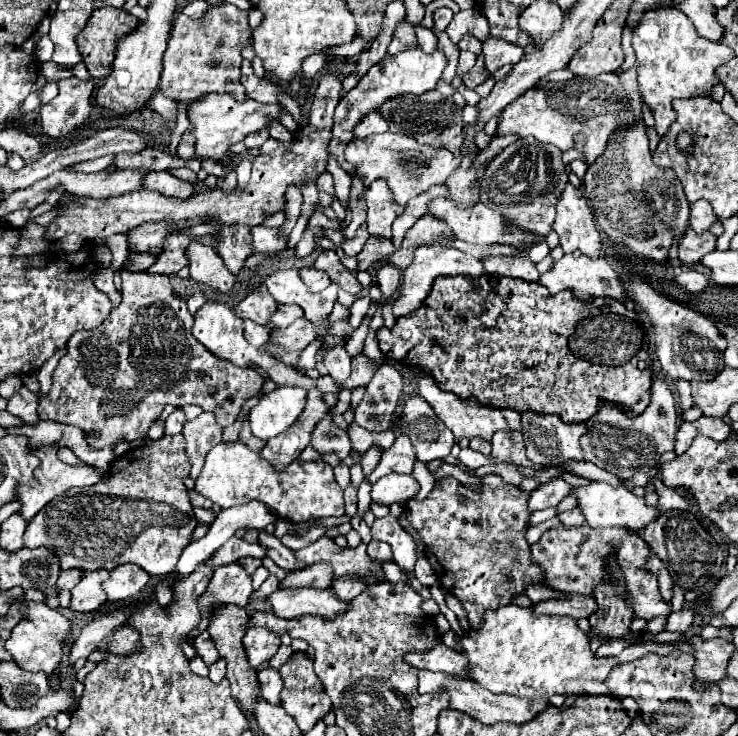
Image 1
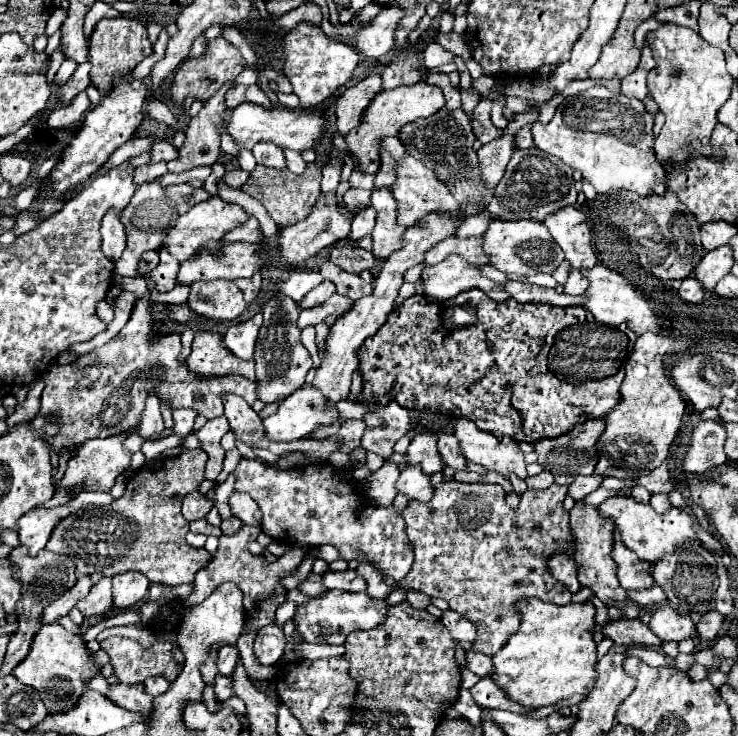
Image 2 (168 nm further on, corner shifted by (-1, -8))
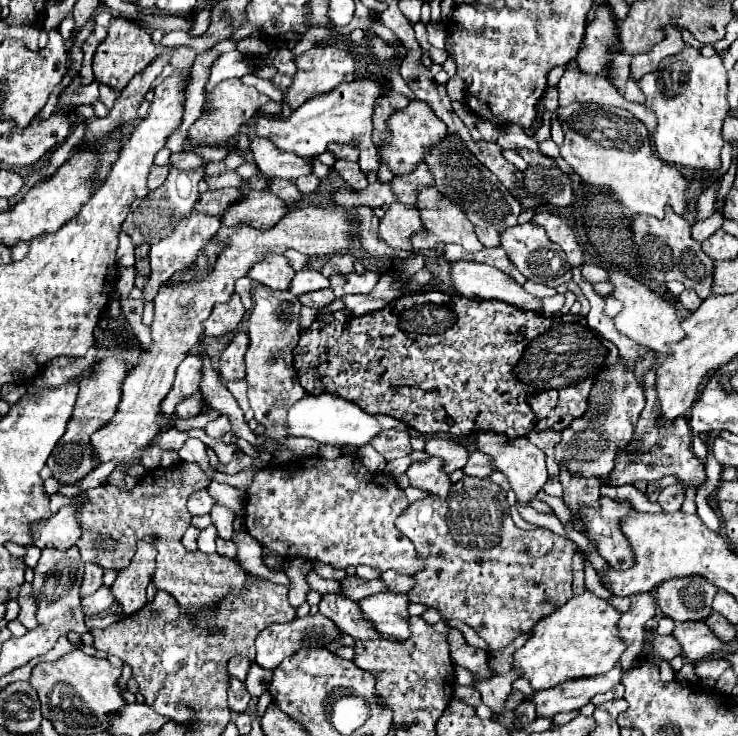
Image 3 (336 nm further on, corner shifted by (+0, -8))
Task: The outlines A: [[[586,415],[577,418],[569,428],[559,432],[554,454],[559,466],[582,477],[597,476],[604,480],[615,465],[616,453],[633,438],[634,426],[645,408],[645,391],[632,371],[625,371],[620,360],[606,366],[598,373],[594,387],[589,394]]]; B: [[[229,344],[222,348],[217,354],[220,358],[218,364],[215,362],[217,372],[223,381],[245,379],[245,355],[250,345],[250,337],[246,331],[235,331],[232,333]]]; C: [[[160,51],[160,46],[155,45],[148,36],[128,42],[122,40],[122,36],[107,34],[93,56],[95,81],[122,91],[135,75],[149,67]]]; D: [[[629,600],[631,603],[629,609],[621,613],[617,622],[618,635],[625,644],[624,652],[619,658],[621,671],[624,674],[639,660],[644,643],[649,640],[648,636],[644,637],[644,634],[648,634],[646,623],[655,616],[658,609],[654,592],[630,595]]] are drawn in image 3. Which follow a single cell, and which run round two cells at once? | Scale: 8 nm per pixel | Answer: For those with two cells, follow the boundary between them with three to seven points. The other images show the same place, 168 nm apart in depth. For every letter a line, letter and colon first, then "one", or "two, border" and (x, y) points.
A: one
B: one
C: one
D: one

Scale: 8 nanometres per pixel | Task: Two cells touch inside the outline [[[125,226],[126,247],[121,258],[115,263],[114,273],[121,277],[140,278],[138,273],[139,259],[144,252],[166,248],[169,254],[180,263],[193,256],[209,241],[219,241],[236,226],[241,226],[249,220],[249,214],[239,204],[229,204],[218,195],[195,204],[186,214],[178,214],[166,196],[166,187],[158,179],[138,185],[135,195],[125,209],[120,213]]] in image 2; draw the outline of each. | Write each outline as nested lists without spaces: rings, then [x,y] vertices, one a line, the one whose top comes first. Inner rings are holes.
[[[158,179],[138,185],[135,195],[125,209],[120,213],[122,224],[125,226],[126,247],[121,258],[115,263],[114,273],[121,277],[140,278],[138,273],[139,259],[144,252],[159,252],[163,248],[164,237],[173,228],[179,219],[176,207],[172,207],[166,196],[166,187]]]
[[[218,195],[210,196],[210,199],[195,204],[186,214],[179,215],[175,228],[165,235],[163,247],[177,261],[183,263],[193,256],[193,253],[198,252],[203,245],[208,244],[209,241],[221,240],[230,230],[245,224],[247,220],[249,220],[249,214],[239,204],[229,204]]]

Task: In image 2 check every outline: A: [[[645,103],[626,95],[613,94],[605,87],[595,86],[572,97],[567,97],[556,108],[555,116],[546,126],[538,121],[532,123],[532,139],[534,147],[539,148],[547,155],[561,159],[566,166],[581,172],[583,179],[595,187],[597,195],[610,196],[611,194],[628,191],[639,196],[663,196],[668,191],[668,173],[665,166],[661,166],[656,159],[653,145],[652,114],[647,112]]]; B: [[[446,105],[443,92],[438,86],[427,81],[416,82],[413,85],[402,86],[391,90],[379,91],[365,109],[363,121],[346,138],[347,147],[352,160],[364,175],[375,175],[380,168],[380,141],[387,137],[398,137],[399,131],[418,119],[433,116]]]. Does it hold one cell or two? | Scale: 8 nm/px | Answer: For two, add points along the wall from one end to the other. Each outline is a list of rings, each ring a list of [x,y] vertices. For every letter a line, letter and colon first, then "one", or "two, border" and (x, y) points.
A: one
B: one

